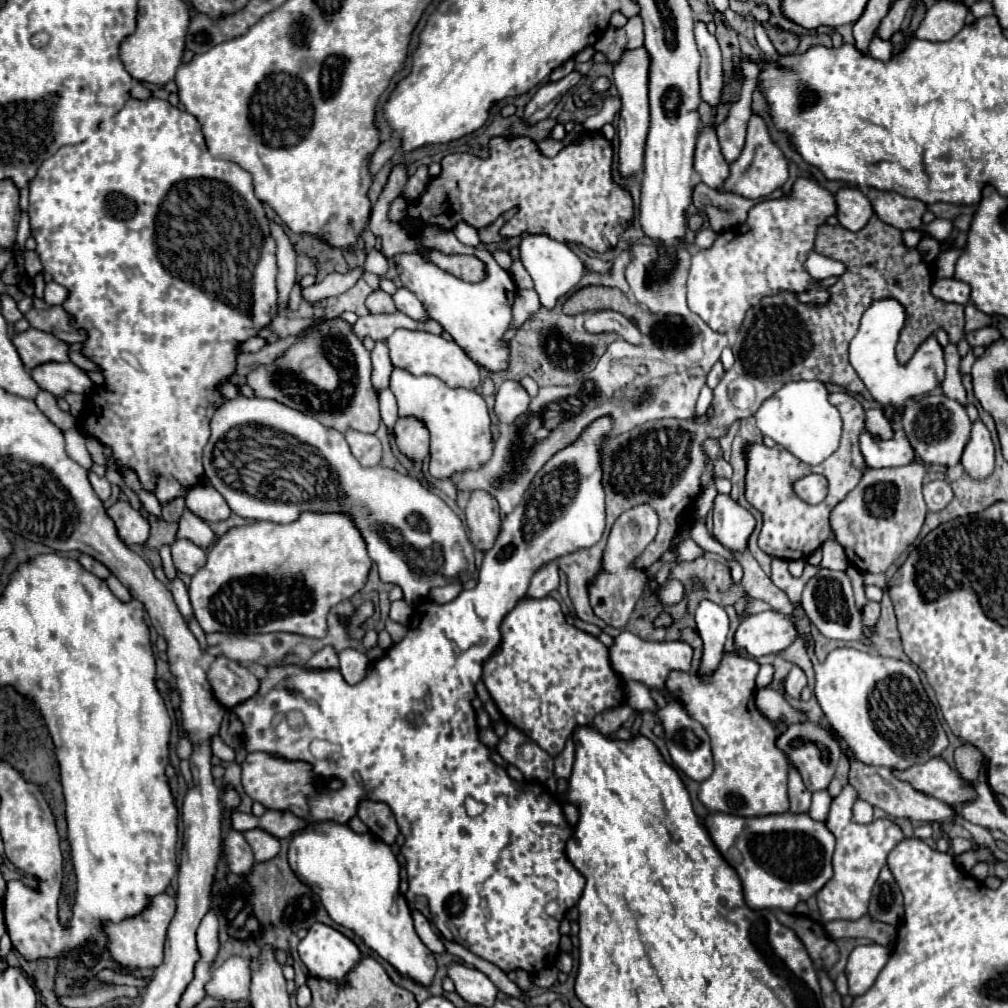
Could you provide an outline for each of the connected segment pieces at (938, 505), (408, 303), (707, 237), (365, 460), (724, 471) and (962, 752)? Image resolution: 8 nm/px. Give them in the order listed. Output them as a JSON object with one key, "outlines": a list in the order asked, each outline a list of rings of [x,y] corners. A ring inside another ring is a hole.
{"outlines":[[[[933,480],[923,486],[923,496],[925,496],[927,510],[937,512],[943,510],[953,500],[953,490],[945,480]]],[[[397,288],[397,292],[391,298],[393,298],[393,302],[395,302],[395,306],[397,306],[399,312],[403,312],[403,314],[415,318],[415,320],[429,318],[429,314],[425,312],[425,308],[419,302],[419,298],[413,292],[409,292],[407,288]]],[[[703,228],[695,236],[695,246],[697,248],[709,248],[715,242],[715,238],[717,238],[717,234],[711,228]]],[[[347,430],[345,440],[351,448],[351,454],[361,466],[377,466],[381,460],[381,442],[373,434],[363,434],[357,430]]],[[[723,454],[713,462],[713,478],[731,478],[733,468],[731,464],[723,458]]],[[[961,744],[957,750],[955,750],[955,768],[957,772],[965,778],[965,780],[971,780],[971,782],[977,782],[979,778],[979,766],[983,762],[983,754],[971,746],[971,744]]]]}

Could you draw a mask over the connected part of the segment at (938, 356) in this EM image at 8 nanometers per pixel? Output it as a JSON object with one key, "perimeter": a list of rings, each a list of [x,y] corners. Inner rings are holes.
{"perimeter":[[[881,298],[875,300],[863,314],[861,326],[855,334],[855,338],[849,344],[849,360],[867,390],[871,392],[873,400],[879,402],[883,408],[901,408],[909,398],[929,394],[933,392],[943,380],[945,380],[945,360],[943,360],[943,348],[937,340],[927,338],[917,352],[913,354],[913,360],[907,364],[899,364],[895,358],[895,346],[899,340],[899,324],[905,324],[905,306],[897,302],[895,298]]]}

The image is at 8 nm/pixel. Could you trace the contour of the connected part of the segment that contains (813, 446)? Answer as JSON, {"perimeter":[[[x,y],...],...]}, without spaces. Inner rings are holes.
{"perimeter":[[[819,380],[787,382],[757,410],[757,428],[763,436],[769,436],[775,444],[795,454],[801,462],[821,464],[837,450],[841,438],[841,416],[837,408],[829,404],[827,396],[829,392]]]}

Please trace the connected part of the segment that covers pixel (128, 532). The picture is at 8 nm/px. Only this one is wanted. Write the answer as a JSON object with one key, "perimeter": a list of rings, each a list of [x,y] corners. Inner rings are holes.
{"perimeter":[[[117,502],[109,510],[109,516],[117,524],[119,536],[125,544],[145,544],[149,538],[149,520],[141,510],[135,510],[129,502]]]}

